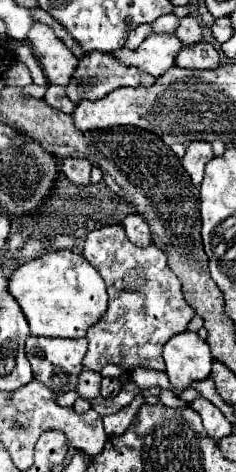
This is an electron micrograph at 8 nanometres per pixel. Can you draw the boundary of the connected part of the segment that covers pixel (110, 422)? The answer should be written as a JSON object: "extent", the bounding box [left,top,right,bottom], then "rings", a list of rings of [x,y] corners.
{"extent":[102,396,144,436],"rings":[[[136,396],[128,406],[120,408],[116,414],[104,416],[102,420],[104,420],[104,430],[106,430],[106,434],[108,434],[108,436],[112,436],[112,434],[122,434],[122,432],[128,428],[128,424],[134,420],[134,416],[136,416],[136,412],[138,412],[138,408],[140,408],[142,404],[144,404],[144,398],[142,398],[142,396]]]}

